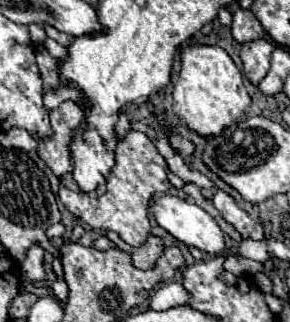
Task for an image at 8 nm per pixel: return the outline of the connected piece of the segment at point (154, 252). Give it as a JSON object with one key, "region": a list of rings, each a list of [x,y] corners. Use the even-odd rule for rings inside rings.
{"region":[[[106,231],[106,237],[114,243],[114,247],[130,253],[132,265],[138,267],[138,269],[150,269],[156,263],[156,259],[160,257],[162,249],[164,249],[160,237],[154,237],[154,235],[150,235],[138,249],[134,249],[134,247],[126,245],[124,241],[120,241],[120,237],[116,237],[116,233],[112,233],[112,231]]]}

